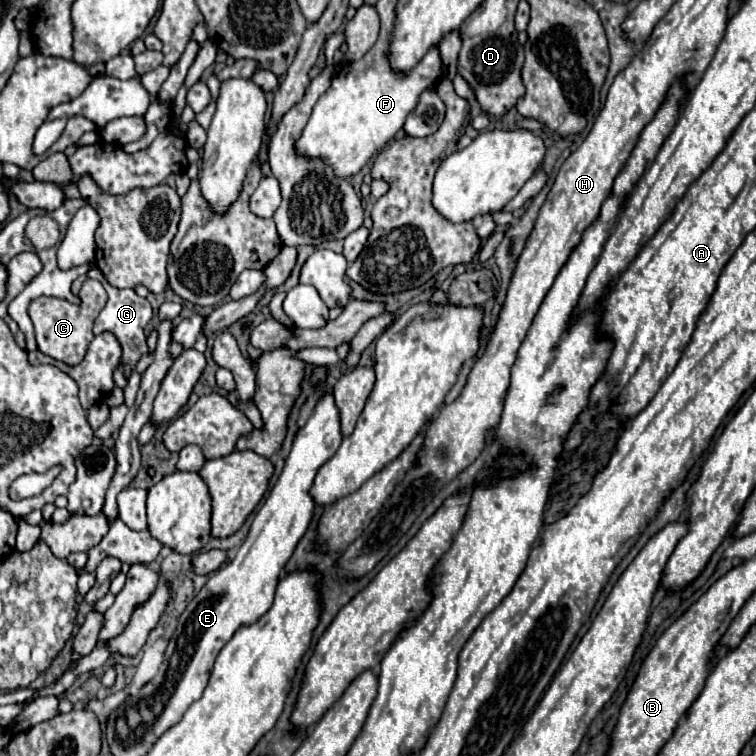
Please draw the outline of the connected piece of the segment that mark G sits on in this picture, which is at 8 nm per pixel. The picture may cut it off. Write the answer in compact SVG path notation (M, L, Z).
M92 267L86 275L80 275L80 277L72 283L72 293L74 293L74 295L80 291L80 285L84 283L86 277L98 279L98 281L104 285L106 293L108 293L108 303L106 303L106 307L100 311L100 315L98 315L98 319L96 319L96 323L94 323L94 335L104 333L104 331L114 333L114 337L118 339L118 343L120 343L120 347L122 347L122 363L120 363L120 367L124 369L124 377L128 379L128 377L130 377L130 371L134 369L134 365L138 363L138 359L148 353L144 327L154 315L153 308L148 300L138 296L134 289L117 289L112 287L112 285L106 281L106 277L100 273L98 267Z

